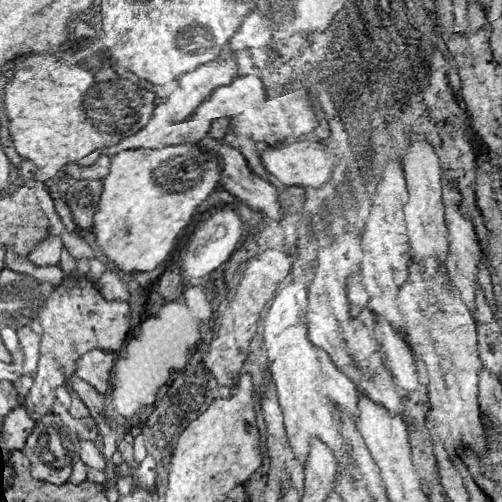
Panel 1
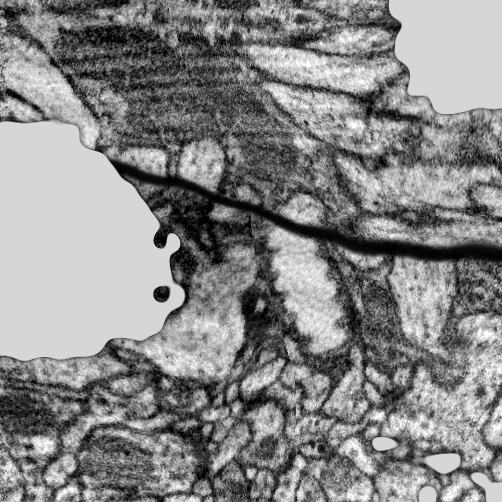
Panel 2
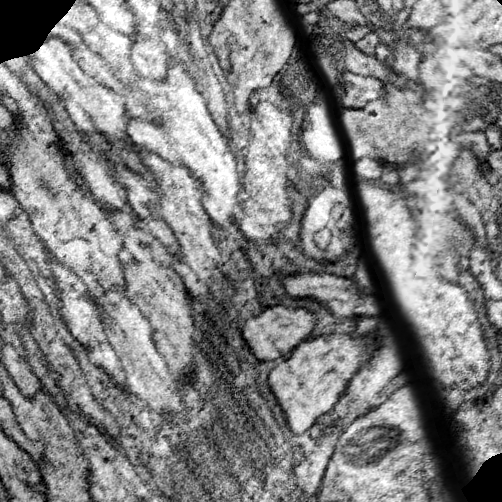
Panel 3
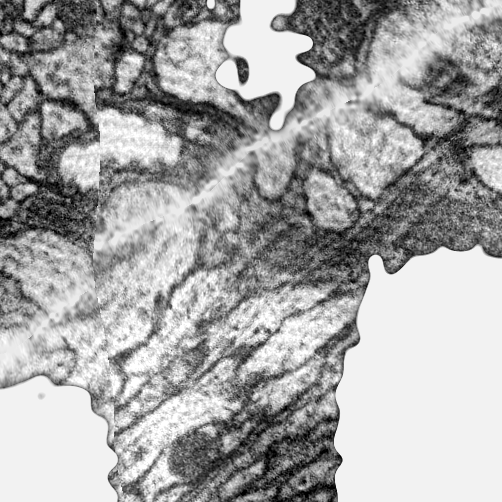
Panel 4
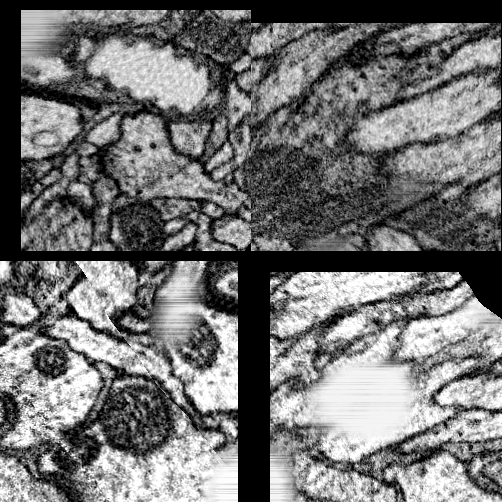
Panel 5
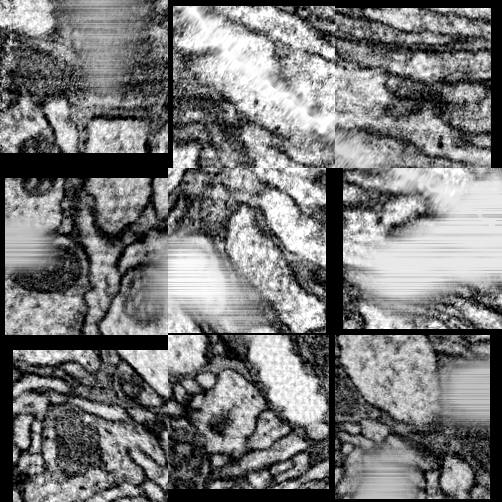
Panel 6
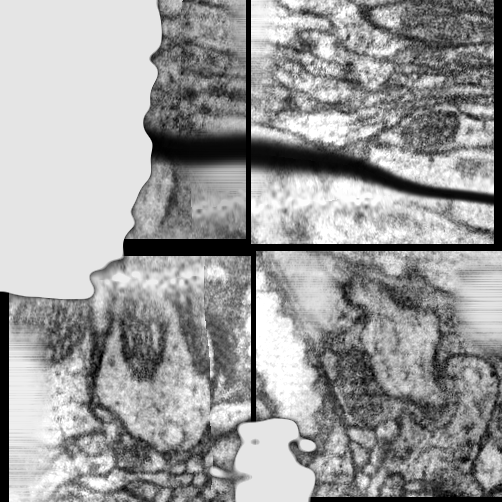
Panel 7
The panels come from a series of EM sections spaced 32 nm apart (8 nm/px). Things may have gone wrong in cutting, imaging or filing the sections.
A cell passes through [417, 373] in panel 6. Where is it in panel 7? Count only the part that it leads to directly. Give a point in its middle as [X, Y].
[403, 339]

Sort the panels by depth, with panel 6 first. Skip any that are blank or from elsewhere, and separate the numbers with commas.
6, 3, 1, 5, 4, 7, 2

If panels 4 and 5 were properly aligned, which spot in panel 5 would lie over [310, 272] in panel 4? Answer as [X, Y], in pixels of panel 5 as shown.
[422, 183]

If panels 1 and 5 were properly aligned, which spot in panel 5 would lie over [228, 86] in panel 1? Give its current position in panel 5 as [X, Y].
[88, 321]

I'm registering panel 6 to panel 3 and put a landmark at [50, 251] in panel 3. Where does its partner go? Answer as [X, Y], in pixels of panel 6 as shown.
[357, 63]

